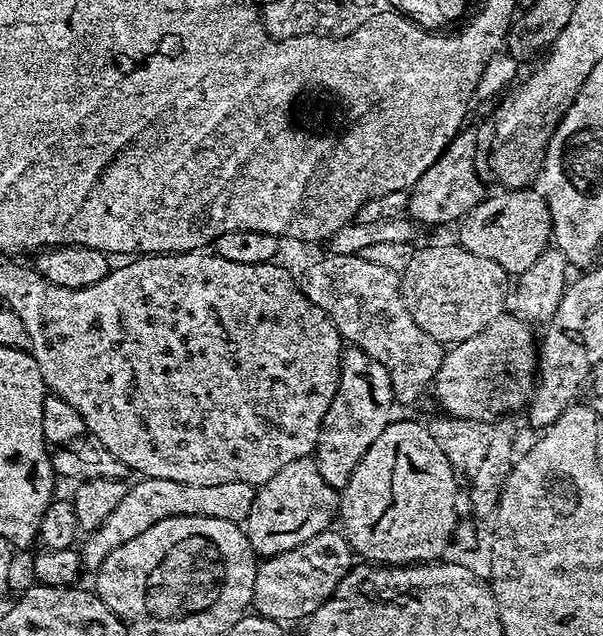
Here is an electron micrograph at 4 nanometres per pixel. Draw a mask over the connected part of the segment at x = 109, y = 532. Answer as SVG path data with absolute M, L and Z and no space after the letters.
M141 477L128 487L128 494L122 496L122 504L106 516L106 520L87 535L88 538L79 547L80 561L89 571L100 569L102 560L110 556L118 544L126 544L126 540L134 540L141 532L146 532L150 524L158 524L158 520L166 520L174 516L206 516L218 520L230 520L241 524L247 523L250 508L254 504L257 487L235 482L234 484L178 484L178 480L158 480Z

